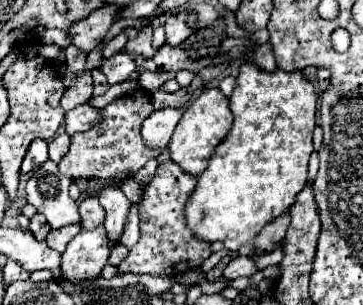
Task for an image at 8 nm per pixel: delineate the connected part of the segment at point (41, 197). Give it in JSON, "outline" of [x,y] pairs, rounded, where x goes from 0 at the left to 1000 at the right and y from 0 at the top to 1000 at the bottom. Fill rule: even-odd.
{"outline":[[[127,528],[94,554],[72,600],[72,652],[127,711],[127,725],[160,751],[187,731],[215,731],[215,666],[187,639],[193,587],[171,580],[149,528]]]}

